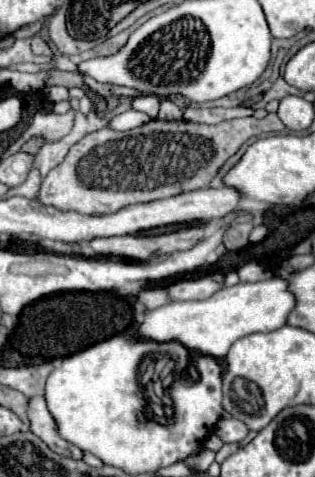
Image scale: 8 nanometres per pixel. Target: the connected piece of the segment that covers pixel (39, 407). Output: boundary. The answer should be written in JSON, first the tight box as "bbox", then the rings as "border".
{"bbox":[29,396,83,460],"border":[[[35,396],[29,400],[29,420],[31,420],[31,432],[37,434],[41,440],[45,440],[45,444],[49,444],[49,448],[53,448],[55,452],[61,452],[63,456],[69,456],[73,460],[83,458],[81,448],[77,448],[61,438],[57,422],[51,416],[51,412],[47,410],[45,398]]]}

